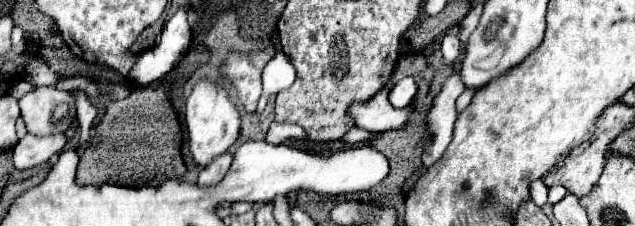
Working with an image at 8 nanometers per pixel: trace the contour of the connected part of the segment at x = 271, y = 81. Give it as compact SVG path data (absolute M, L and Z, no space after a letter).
M280 51L274 59L268 61L262 73L263 93L258 102L256 113L262 113L268 103L270 95L276 95L284 89L288 89L294 83L294 67L290 59Z

